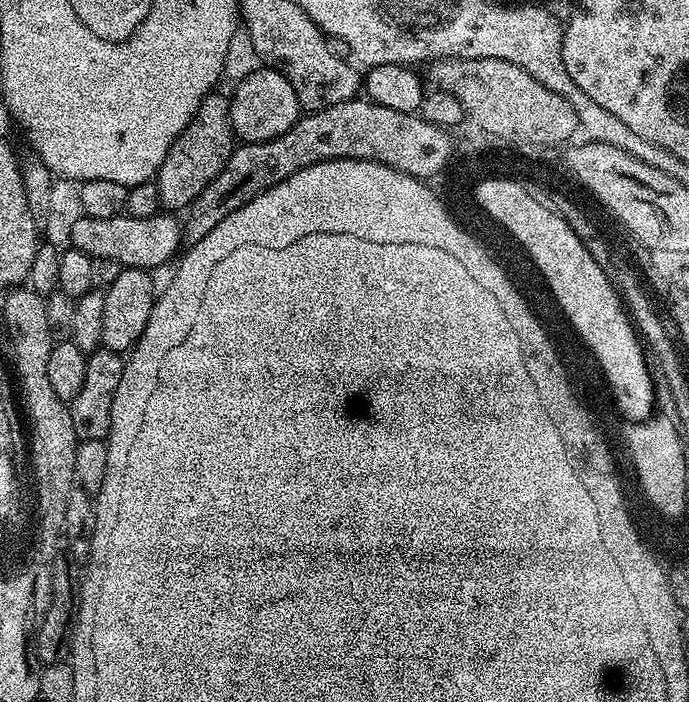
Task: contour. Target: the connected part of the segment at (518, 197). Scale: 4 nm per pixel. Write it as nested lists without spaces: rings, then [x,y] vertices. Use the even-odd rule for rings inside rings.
[[[496,178],[488,180],[480,188],[479,197],[492,216],[504,220],[504,225],[516,232],[518,240],[528,244],[538,265],[544,268],[548,280],[552,280],[552,288],[556,288],[560,304],[568,308],[568,316],[576,320],[576,328],[584,332],[584,340],[596,348],[596,356],[600,356],[600,364],[604,364],[604,372],[608,372],[608,381],[612,384],[611,395],[614,400],[616,398],[615,407],[619,415],[630,421],[647,420],[653,415],[657,403],[657,387],[648,366],[645,345],[619,293],[567,221],[544,200],[545,205],[535,200],[523,186],[516,178]]]

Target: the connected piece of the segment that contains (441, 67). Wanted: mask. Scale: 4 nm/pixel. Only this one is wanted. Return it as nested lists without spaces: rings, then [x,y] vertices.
[[[474,58],[473,60],[437,60],[431,65],[432,80],[441,92],[454,94],[462,106],[468,120],[476,116],[476,120],[487,129],[508,140],[540,141],[545,149],[552,144],[564,144],[580,128],[580,119],[576,108],[566,102],[562,94],[554,94],[554,90],[546,90],[538,78],[530,78],[522,66],[514,66],[514,62],[506,62],[502,58]]]

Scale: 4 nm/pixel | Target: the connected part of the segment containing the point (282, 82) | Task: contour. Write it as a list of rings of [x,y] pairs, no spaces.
[[[260,66],[257,72],[242,77],[240,85],[230,92],[228,113],[237,141],[261,144],[290,131],[300,119],[302,109],[298,102],[298,94],[294,94],[294,86],[290,86],[288,79],[277,69]]]

